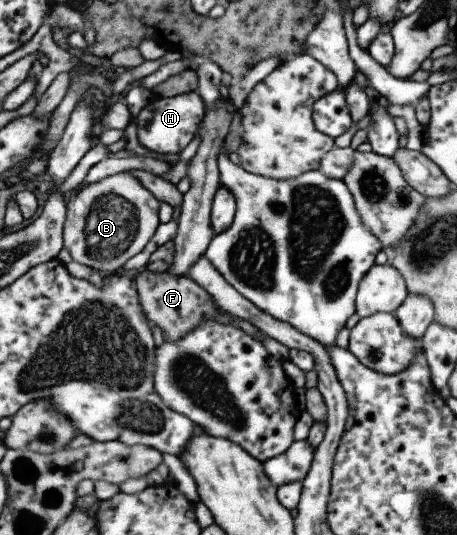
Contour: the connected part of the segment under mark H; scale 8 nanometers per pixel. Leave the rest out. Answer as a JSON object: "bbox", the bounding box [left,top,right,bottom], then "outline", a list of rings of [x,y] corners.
{"bbox":[138,91,206,154],"outline":[[[199,91],[175,97],[156,96],[138,117],[139,142],[153,153],[180,154],[193,142],[206,115],[205,100]]]}

